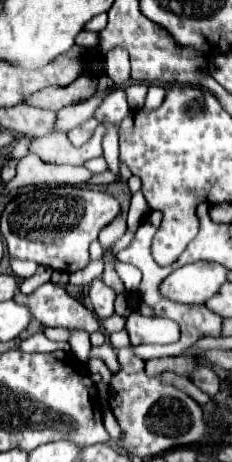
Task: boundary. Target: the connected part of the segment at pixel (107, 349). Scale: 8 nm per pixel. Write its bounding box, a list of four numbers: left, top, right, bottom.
[90,342,120,372]

